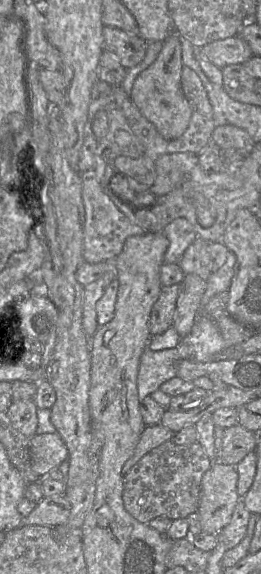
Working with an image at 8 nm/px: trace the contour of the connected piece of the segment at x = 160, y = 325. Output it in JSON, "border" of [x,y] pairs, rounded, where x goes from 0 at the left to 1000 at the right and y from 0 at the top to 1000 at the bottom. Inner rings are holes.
{"border":[[[690,497],[621,498],[609,519],[586,531],[567,559],[579,587],[628,580],[663,568]]]}

